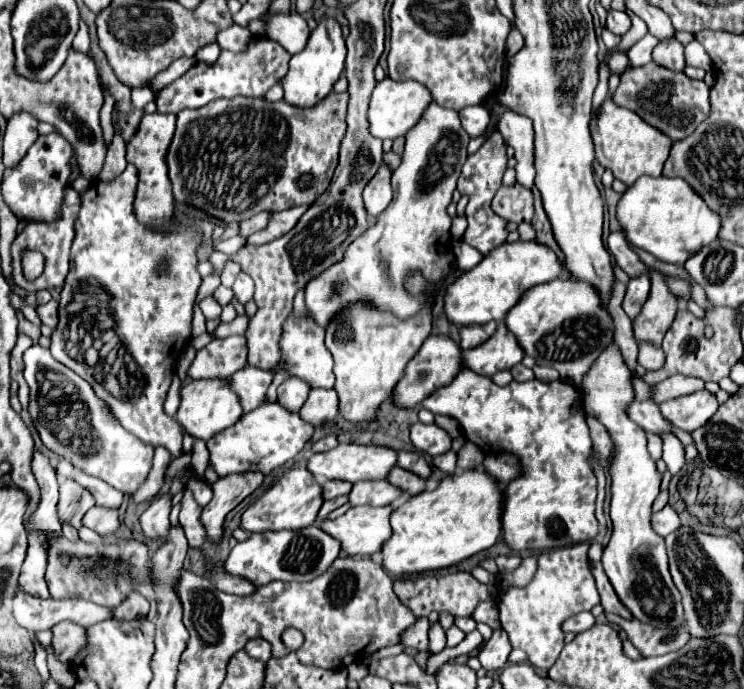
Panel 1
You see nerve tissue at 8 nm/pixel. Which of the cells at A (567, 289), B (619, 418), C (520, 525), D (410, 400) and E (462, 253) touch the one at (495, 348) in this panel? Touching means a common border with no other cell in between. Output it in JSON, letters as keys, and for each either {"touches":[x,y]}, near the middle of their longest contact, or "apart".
{"A":{"touches":[514,337]},"B":"apart","C":{"touches":[476,372]},"D":{"touches":[461,359]},"E":"apart"}

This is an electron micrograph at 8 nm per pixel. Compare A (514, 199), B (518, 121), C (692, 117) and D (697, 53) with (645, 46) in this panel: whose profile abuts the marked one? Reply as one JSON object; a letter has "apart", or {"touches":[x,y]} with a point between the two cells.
{"A":"apart","B":"apart","C":{"touches":[640,65]},"D":"apart"}

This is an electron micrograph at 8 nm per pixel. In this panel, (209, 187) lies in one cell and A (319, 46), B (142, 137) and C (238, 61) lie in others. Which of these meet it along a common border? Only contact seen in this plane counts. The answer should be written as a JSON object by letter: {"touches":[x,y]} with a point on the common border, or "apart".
{"A":{"touches":[306,107]},"B":{"touches":[166,159]},"C":{"touches":[218,98]}}

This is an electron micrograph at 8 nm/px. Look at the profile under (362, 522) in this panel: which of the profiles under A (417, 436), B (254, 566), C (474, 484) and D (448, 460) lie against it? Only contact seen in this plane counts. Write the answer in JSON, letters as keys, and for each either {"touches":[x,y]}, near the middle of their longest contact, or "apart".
{"A":"apart","B":{"touches":[332,537]},"C":{"touches":[390,527]},"D":"apart"}

